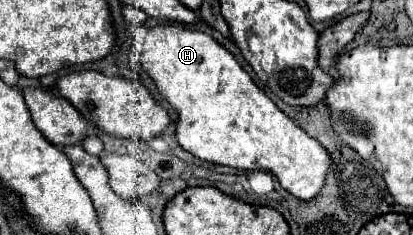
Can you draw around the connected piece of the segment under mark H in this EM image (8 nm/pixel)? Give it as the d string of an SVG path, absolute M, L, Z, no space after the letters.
M161 24L147 32L145 48L137 58L139 66L149 72L155 80L159 92L169 100L169 104L179 112L179 124L175 128L177 142L193 156L229 166L235 170L267 170L273 172L281 188L299 200L315 198L331 170L331 154L313 140L305 130L301 130L285 112L281 112L273 100L251 80L251 76L239 66L235 56L215 42L211 36L189 30L181 24Z

